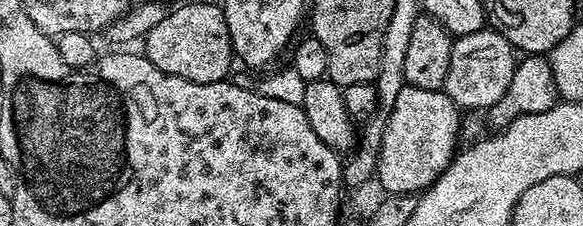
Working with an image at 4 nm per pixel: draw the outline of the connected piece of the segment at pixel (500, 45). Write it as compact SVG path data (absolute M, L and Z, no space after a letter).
M482 29L475 33L458 35L453 40L451 65L447 65L447 81L443 90L462 112L481 111L484 107L485 110L492 109L507 93L518 62L515 48L496 29Z

